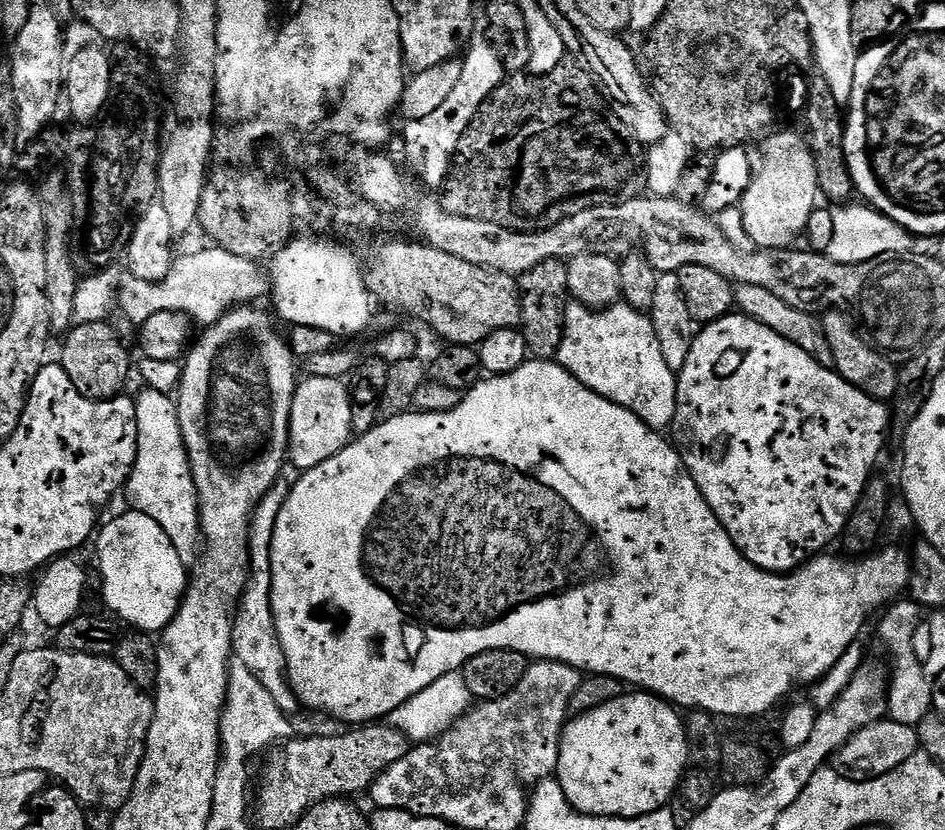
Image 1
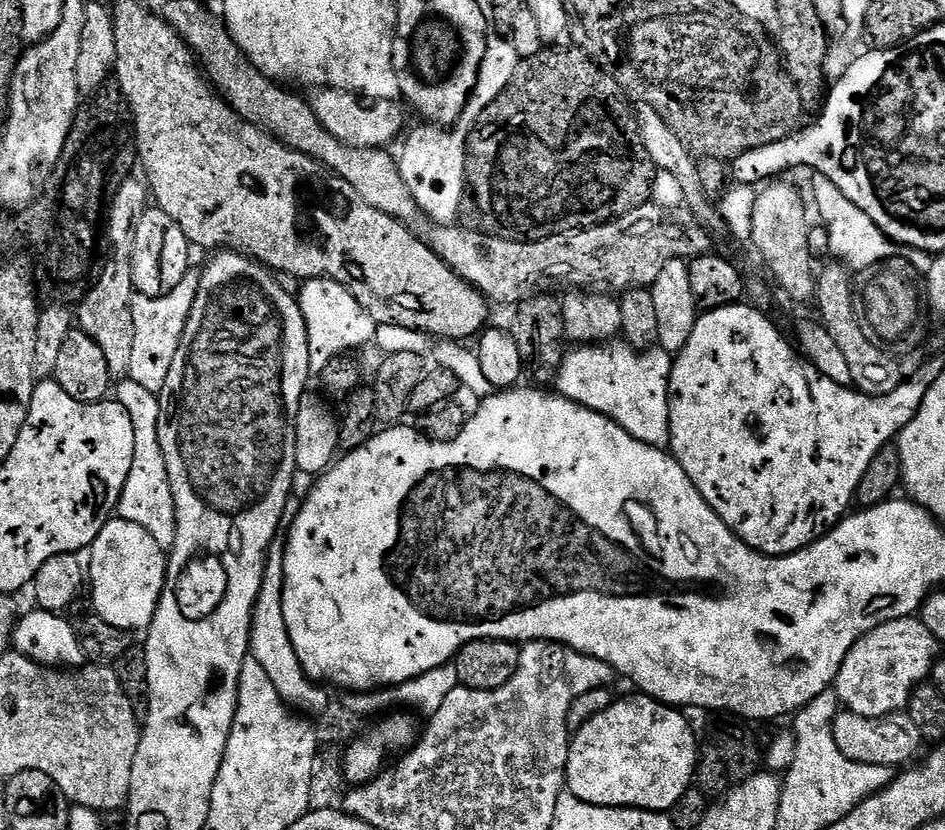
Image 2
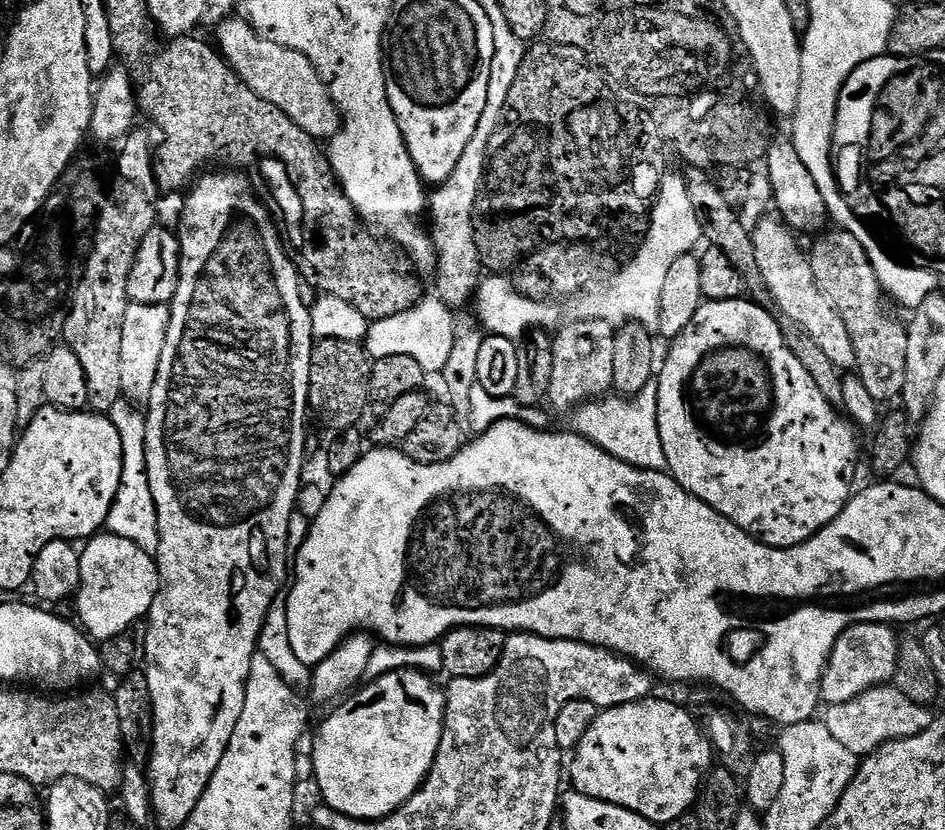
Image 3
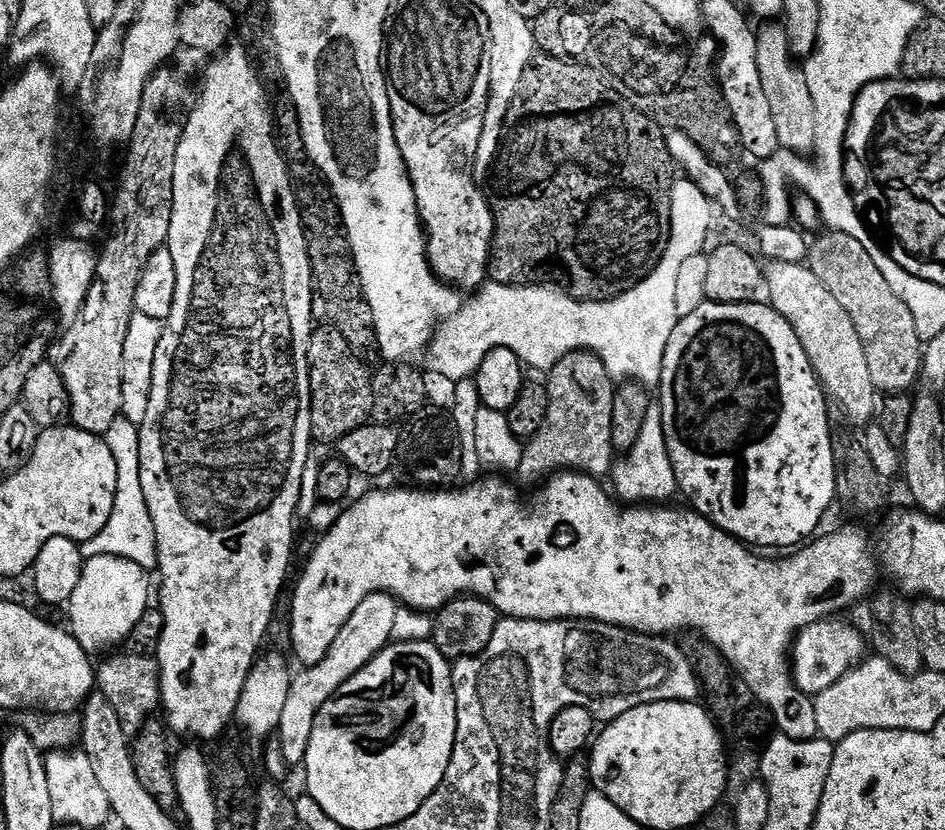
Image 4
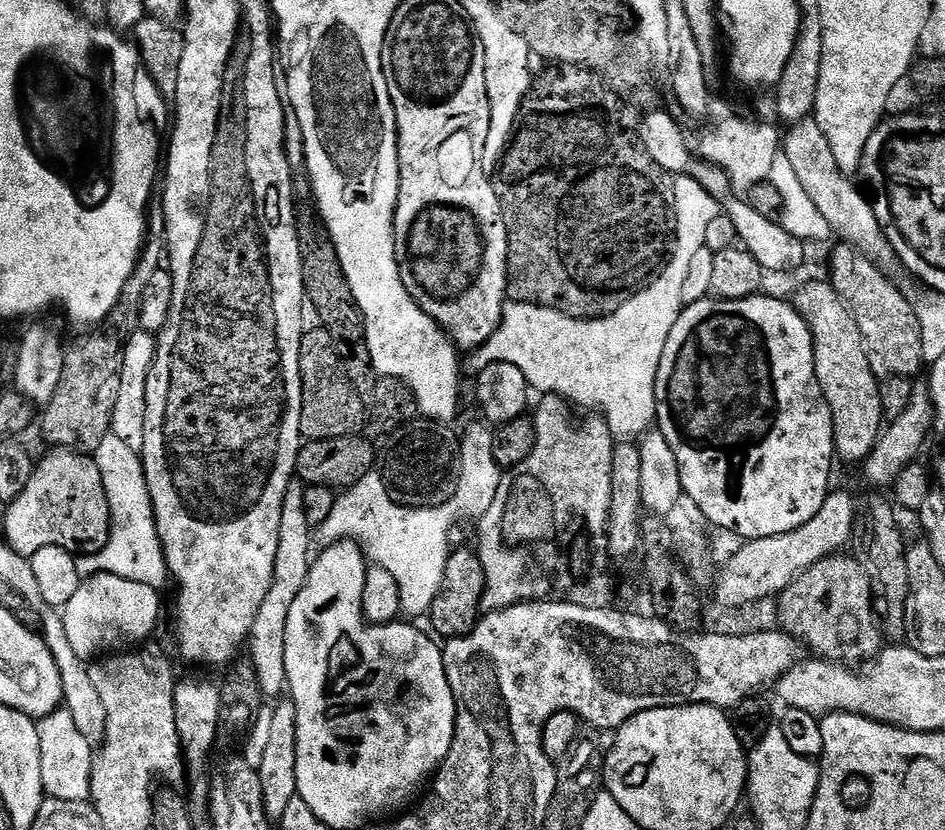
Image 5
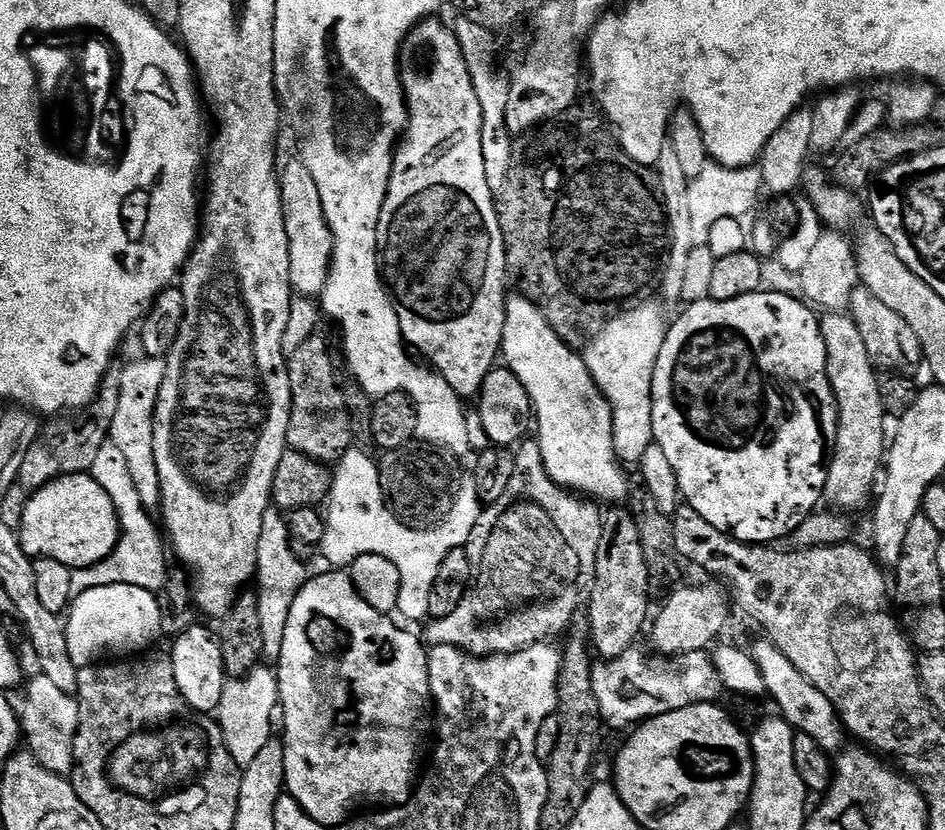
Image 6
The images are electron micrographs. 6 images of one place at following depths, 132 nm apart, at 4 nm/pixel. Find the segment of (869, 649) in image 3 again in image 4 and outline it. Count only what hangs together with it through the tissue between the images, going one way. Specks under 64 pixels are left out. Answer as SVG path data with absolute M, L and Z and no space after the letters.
M840 618L819 620L801 630L790 649L792 678L799 692L815 697L822 690L834 686L847 672L865 659L866 636L856 628L843 624Z

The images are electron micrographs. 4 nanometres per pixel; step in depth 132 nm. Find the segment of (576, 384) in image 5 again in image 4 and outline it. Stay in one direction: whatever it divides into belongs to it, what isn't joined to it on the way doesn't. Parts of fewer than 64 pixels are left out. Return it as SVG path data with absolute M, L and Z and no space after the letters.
M687 178L677 179L671 190L671 236L666 253L646 279L642 279L631 290L615 296L612 300L575 300L567 292L551 284L512 285L489 281L471 298L466 300L453 315L447 317L433 335L428 348L430 362L437 374L450 384L475 377L481 368L483 358L490 350L508 349L518 354L522 364L529 369L537 368L541 374L547 373L566 354L571 352L593 352L606 366L606 370L616 382L635 382L652 390L662 378L662 362L670 334L674 334L680 320L675 303L675 282L679 277L679 267L694 256L705 251L705 244L712 226L713 203Z

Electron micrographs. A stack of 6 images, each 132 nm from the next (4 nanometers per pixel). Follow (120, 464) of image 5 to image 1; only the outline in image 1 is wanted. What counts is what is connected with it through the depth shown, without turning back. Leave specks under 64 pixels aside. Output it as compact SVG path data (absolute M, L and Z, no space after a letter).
M145 387L136 402L136 461L128 475L126 493L135 511L146 514L166 530L174 550L183 558L185 565L197 563L196 547L201 547L200 500L196 497L196 487L192 481L192 467L188 464L188 452L184 448L184 439L180 424L176 421L174 400L167 392L159 392Z

